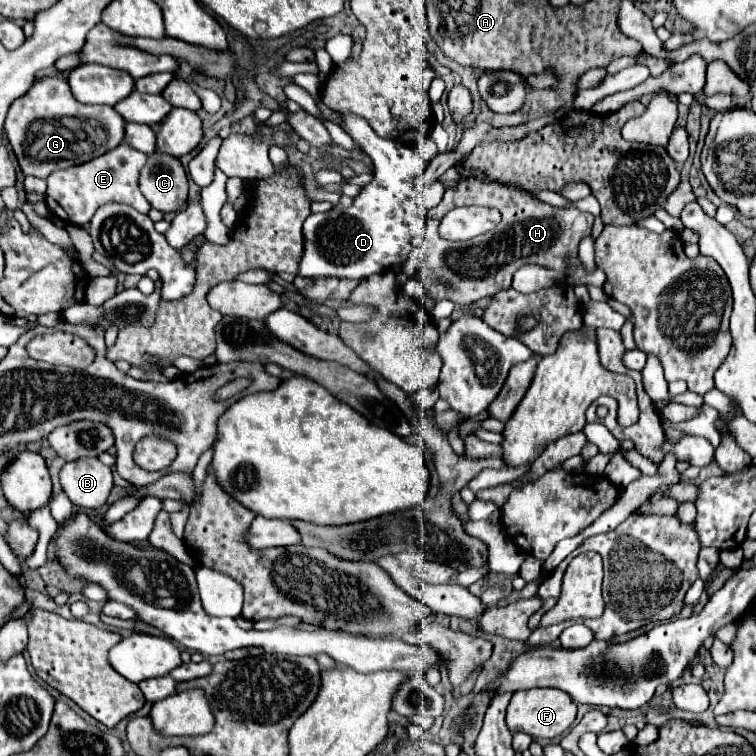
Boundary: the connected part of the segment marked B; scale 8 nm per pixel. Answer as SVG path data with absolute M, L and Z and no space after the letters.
M94 457L70 461L60 469L60 485L74 505L96 509L106 503L114 487L112 469Z

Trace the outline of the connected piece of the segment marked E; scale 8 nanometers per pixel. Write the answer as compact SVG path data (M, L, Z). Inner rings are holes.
M122 143L116 149L88 161L82 165L76 165L74 169L62 169L50 173L46 179L48 191L46 191L46 205L50 213L64 223L72 225L86 225L94 211L104 203L126 203L142 213L150 211L150 203L144 199L144 195L138 189L138 175L142 165L148 161L148 155L142 151L132 149L130 145Z

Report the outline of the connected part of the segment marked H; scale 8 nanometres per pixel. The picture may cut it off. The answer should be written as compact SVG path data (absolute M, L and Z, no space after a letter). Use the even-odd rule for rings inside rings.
M462 177L456 189L446 189L442 201L428 211L426 217L426 241L416 247L402 271L410 279L418 279L424 283L426 293L432 301L450 299L456 305L470 305L486 295L494 295L498 291L510 289L512 275L524 263L538 263L542 267L550 267L562 275L568 275L568 259L578 257L578 245L592 231L594 217L590 213L582 213L578 209L558 209L544 201L538 201L526 189L518 189L516 185L500 185L500 181L484 183L474 177ZM460 205L484 205L496 207L502 213L502 221L496 229L478 235L470 241L446 241L446 245L432 245L434 235L438 231L440 219L446 211ZM442 281L452 281L454 289L442 285Z

